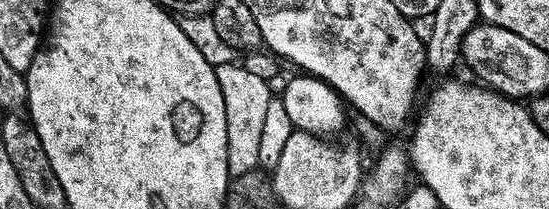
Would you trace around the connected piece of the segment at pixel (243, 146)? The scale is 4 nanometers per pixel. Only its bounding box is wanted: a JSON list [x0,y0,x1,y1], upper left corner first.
[216,62,271,177]

